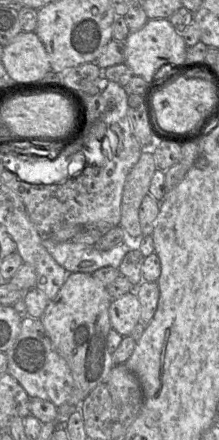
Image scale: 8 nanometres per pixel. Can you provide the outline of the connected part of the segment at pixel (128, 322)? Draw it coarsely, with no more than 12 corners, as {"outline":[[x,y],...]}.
{"outline":[[135,291],[113,299],[112,329],[123,337],[139,323],[141,305]]}

